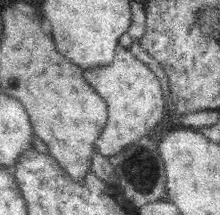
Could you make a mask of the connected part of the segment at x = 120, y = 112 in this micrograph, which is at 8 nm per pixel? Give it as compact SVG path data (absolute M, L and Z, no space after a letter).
M117 47L117 55L109 67L89 69L85 71L85 77L93 83L93 87L97 87L97 91L101 91L110 107L108 127L96 143L97 150L107 158L119 154L132 143L137 143L138 139L151 132L151 129L163 119L165 105L157 77L125 47Z

